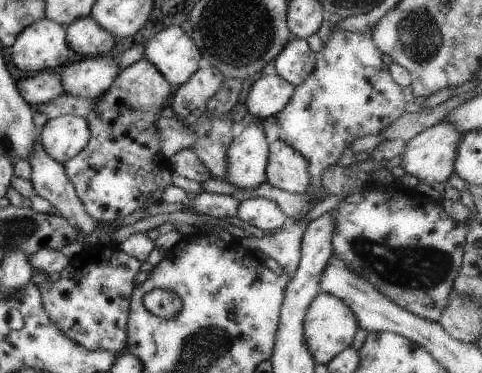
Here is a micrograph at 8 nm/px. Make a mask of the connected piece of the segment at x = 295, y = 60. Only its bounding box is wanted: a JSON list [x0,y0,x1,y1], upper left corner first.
[274,37,315,86]

